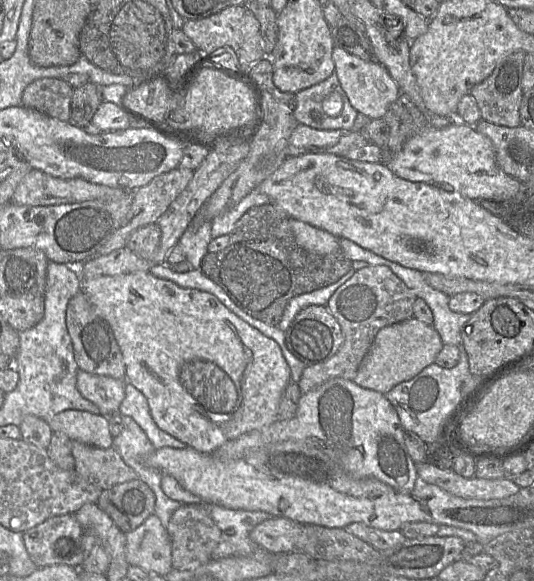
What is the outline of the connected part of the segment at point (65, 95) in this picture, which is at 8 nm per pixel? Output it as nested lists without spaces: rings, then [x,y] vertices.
[[[40,78],[24,89],[22,106],[69,121],[72,92],[73,88],[63,79]]]

